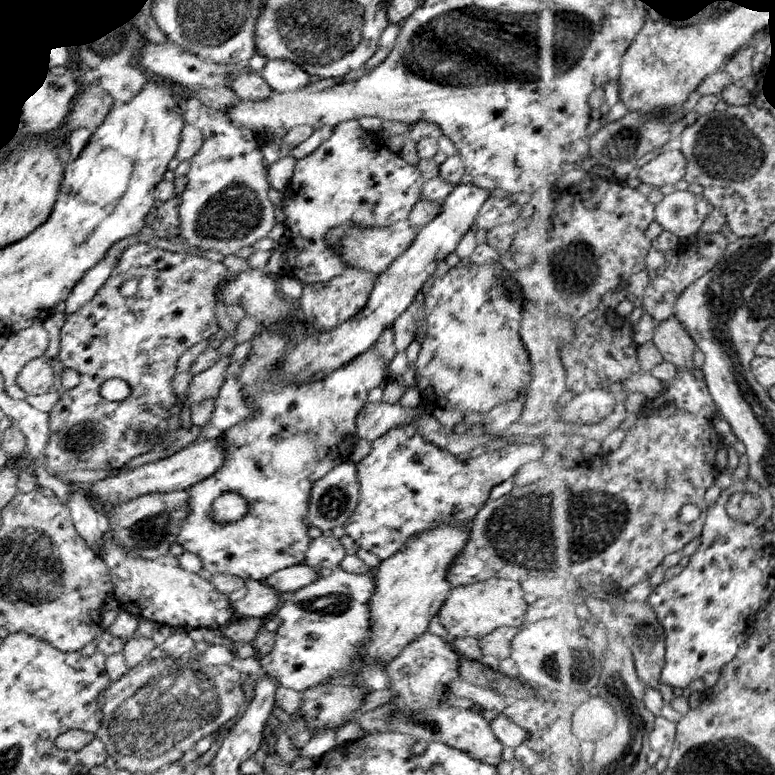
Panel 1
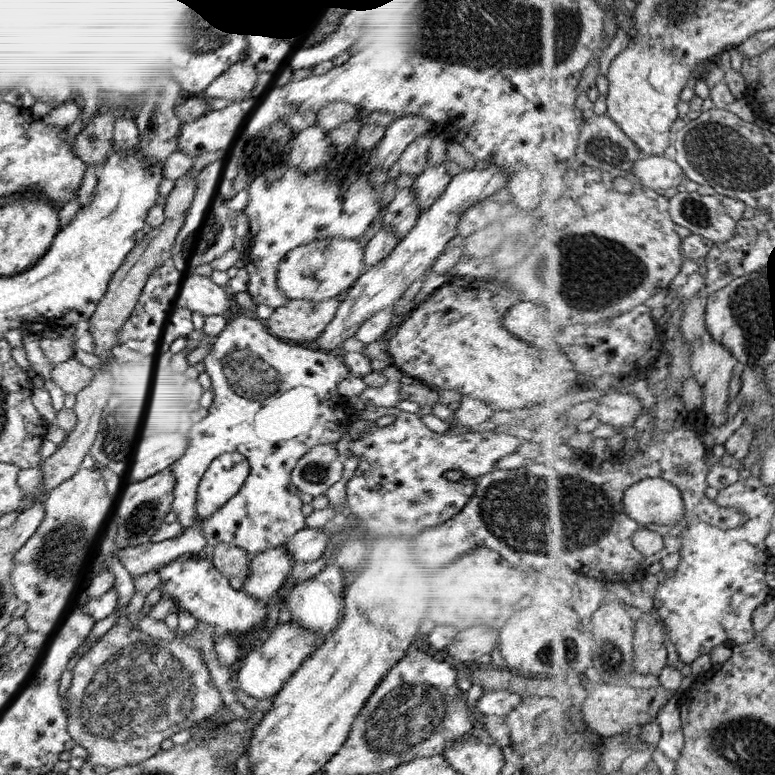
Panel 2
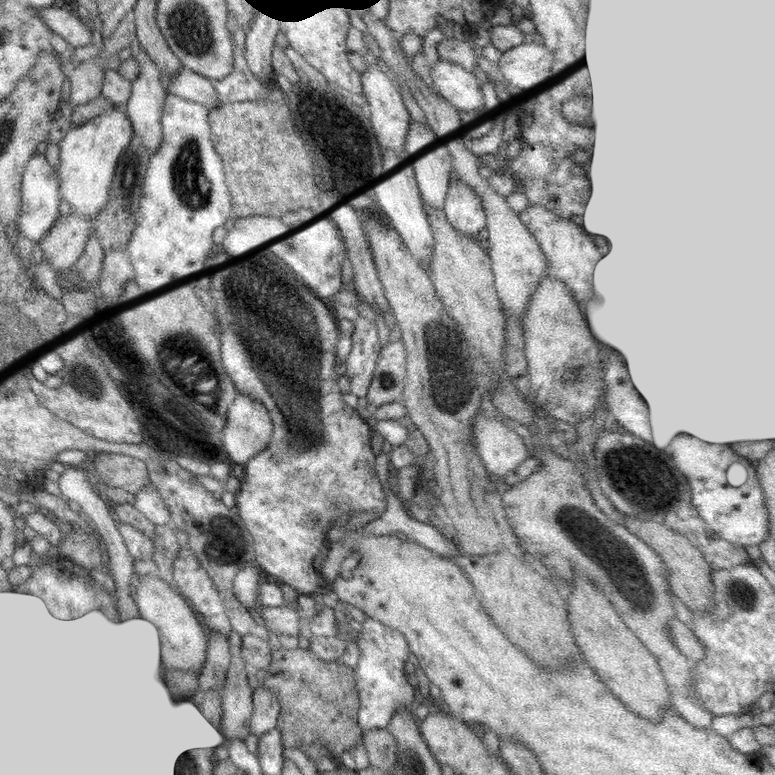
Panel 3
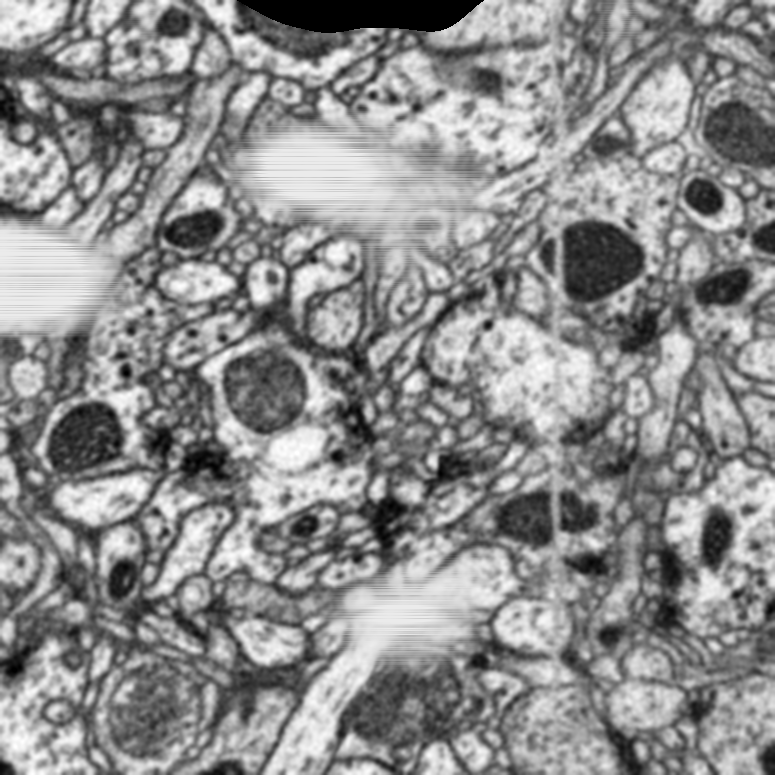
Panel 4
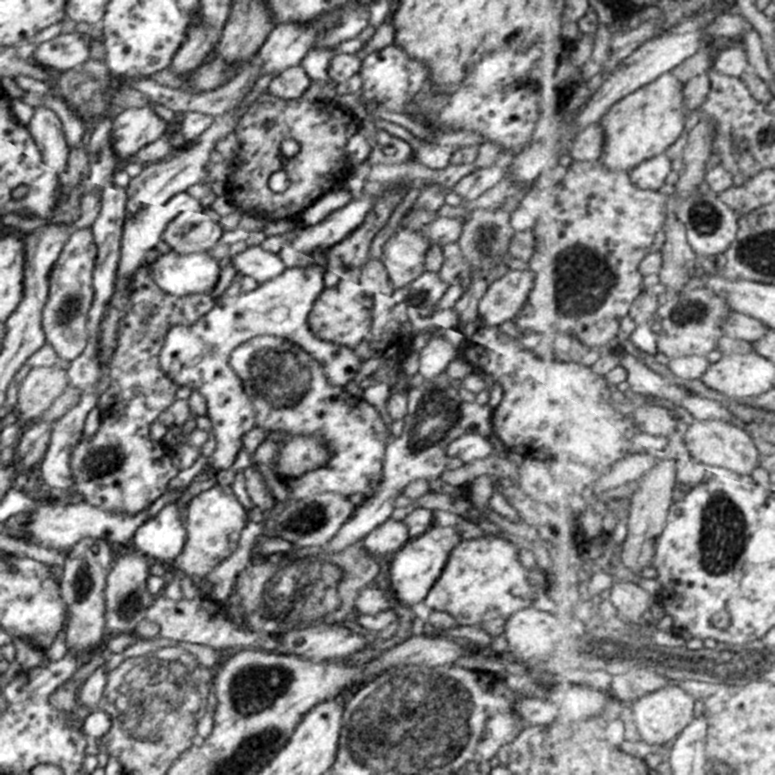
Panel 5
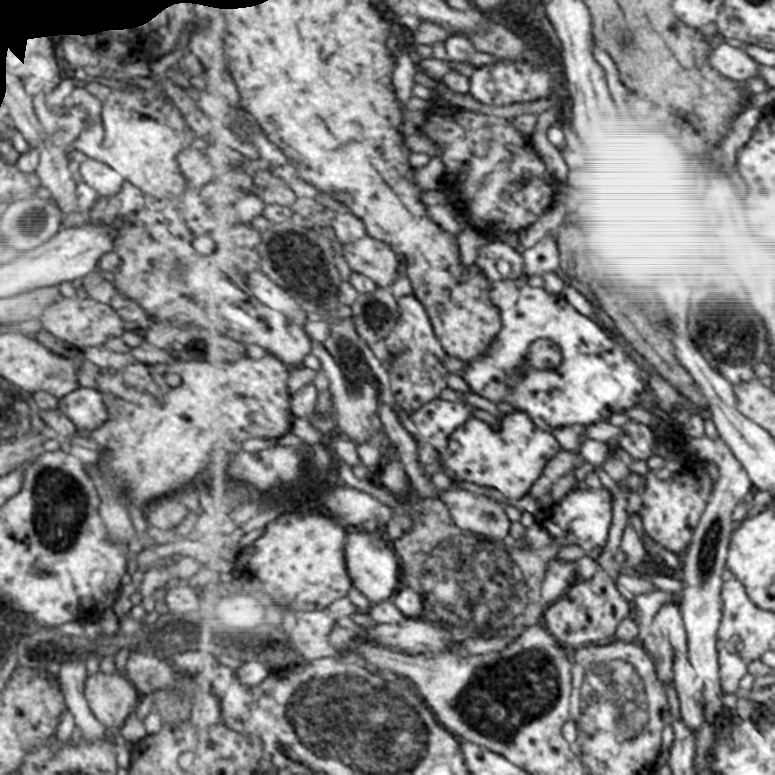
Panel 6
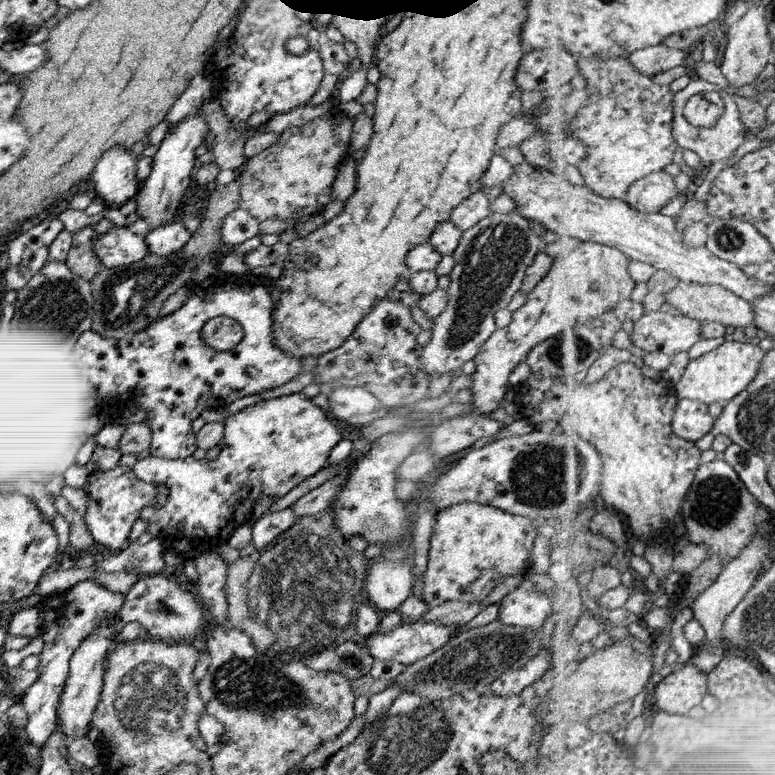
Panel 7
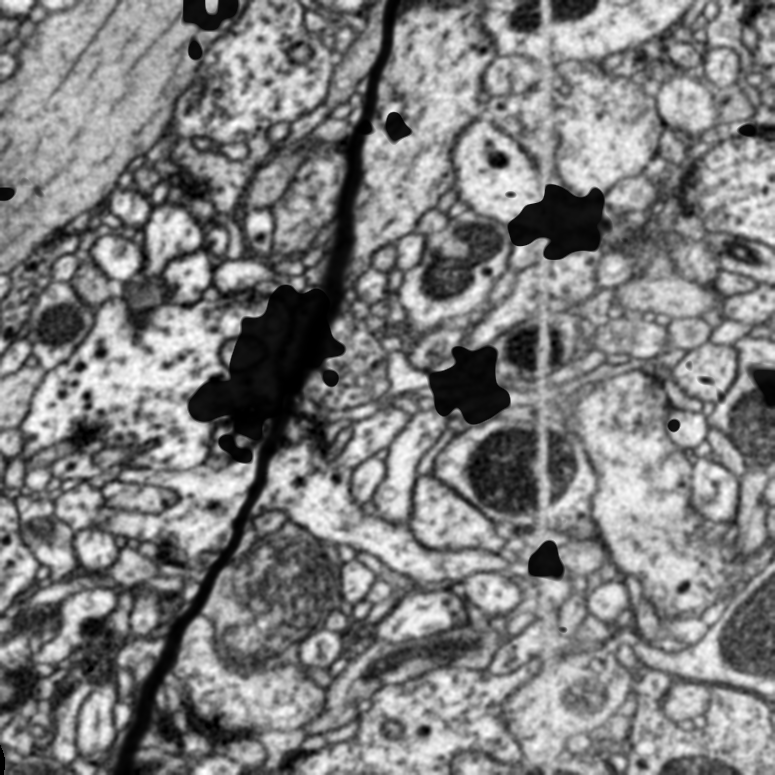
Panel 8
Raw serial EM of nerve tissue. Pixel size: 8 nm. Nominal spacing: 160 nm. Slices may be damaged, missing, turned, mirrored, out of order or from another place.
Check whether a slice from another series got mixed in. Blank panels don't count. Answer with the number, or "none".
3

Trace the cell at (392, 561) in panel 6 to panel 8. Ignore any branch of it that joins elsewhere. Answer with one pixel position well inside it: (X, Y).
(356, 579)

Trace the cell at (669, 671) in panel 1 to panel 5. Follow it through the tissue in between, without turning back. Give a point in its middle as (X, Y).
(724, 548)

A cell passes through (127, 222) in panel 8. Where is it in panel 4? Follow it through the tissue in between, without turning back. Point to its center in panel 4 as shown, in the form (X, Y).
(159, 131)

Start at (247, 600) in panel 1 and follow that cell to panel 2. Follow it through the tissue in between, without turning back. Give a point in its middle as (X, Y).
(267, 572)

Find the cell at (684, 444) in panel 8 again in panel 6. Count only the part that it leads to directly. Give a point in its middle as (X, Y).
(82, 408)

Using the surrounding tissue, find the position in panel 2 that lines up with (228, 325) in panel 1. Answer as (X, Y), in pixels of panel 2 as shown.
(206, 331)

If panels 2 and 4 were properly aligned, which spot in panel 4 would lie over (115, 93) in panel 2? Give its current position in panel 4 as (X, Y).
(100, 79)

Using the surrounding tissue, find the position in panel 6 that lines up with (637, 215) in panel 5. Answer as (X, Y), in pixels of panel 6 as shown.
(108, 210)

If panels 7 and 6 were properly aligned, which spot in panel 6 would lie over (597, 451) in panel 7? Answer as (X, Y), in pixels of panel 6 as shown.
(187, 448)

